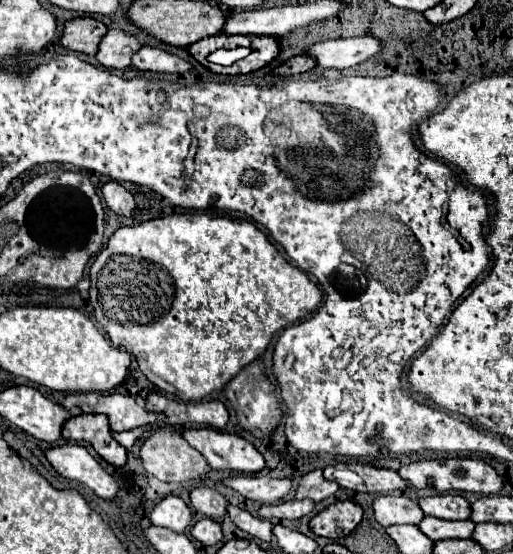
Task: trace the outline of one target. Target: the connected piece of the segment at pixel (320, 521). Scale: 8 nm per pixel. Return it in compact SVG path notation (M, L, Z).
M344 500L330 504L322 512L318 512L310 520L310 528L318 536L342 538L348 536L360 524L360 520L362 520L362 506L352 500Z

